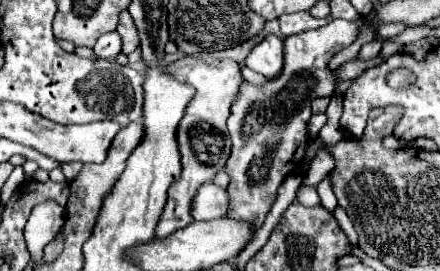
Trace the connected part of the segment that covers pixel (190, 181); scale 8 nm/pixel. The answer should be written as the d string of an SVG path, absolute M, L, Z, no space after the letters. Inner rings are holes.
M182 58L174 64L168 64L166 70L174 74L180 82L188 82L196 88L196 96L186 108L186 114L178 128L178 144L182 154L182 176L178 182L172 184L168 194L168 204L162 212L156 238L164 240L178 228L184 228L186 224L192 224L194 218L190 216L190 204L198 192L198 188L204 182L210 182L218 170L226 166L226 160L230 158L230 132L226 128L226 120L230 116L230 108L240 92L240 86L244 82L240 64L234 60L216 60L216 58Z

